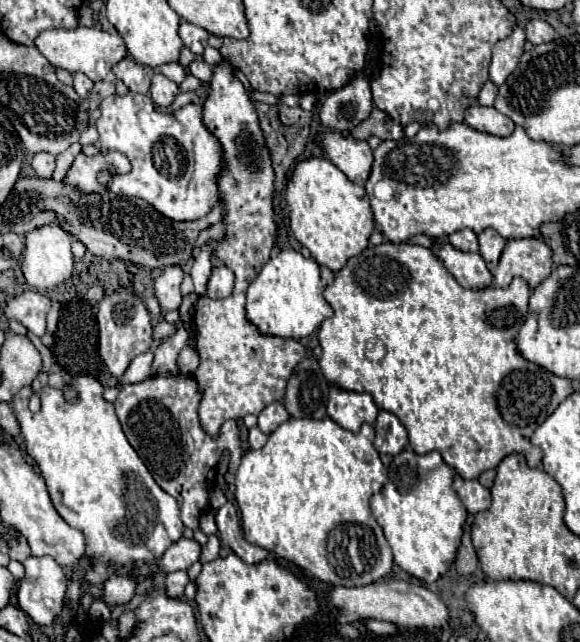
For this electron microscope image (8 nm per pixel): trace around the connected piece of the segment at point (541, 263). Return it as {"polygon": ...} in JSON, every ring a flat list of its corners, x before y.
{"polygon":[[508,239,500,263,494,271,494,285,508,287,514,277,522,277,534,289,552,271,552,251,540,239]]}

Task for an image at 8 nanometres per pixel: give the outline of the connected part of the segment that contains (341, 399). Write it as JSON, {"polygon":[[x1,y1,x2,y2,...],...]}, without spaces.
{"polygon":[[330,387,328,399,328,417,334,419,340,427,348,431,360,431,362,423,374,423,378,415,378,407,368,393,352,393,340,391,338,387]]}

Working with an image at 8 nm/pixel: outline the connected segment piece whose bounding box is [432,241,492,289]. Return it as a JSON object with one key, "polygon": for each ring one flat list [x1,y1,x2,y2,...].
{"polygon":[[448,241,438,243,436,247,432,247,432,251,442,259,444,267,456,277,462,287,486,289,492,285,492,273,478,253,462,253]]}

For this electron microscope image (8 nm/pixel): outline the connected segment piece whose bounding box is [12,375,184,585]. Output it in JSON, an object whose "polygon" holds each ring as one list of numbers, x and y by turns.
{"polygon":[[88,375,76,377,72,387,80,393,80,401,74,405,64,401,62,389,44,387,40,391,42,409,32,413,28,409,32,389,24,387,14,397,12,409,22,427,26,451,40,467,56,511,86,537,86,557,90,559,86,583,102,585,114,575,136,581,136,561,156,563,170,543,182,537,180,509,176,499,156,485,128,443,114,405,102,397,104,387]]}

